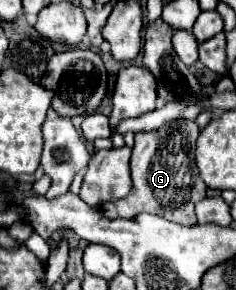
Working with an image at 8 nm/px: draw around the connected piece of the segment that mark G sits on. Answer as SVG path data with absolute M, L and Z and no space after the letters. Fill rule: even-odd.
M177 120L161 126L151 132L137 132L135 146L131 156L131 178L133 190L129 196L117 202L105 202L101 208L107 218L135 218L141 212L163 216L177 224L197 224L195 204L205 198L207 186L199 176L199 168L195 164L195 148L197 148L199 126L195 122Z

